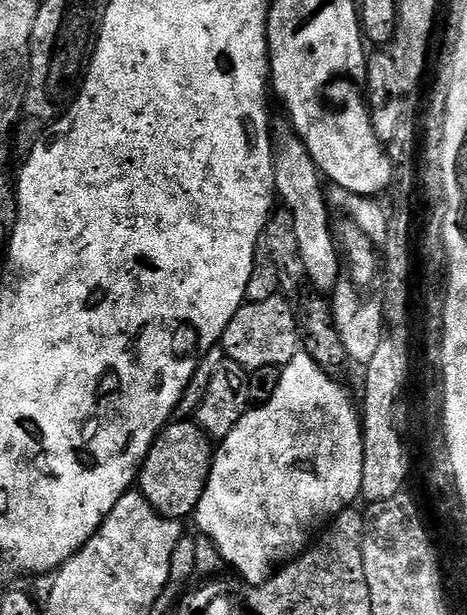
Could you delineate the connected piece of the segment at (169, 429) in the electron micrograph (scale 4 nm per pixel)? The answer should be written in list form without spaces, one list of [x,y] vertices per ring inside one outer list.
[[[173,421],[156,436],[137,476],[138,490],[157,513],[171,520],[186,520],[195,513],[212,469],[214,446],[195,421]]]

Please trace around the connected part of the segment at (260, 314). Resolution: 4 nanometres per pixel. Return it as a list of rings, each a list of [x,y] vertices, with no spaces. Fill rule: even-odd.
[[[277,294],[266,298],[266,302],[244,303],[230,318],[230,326],[226,326],[222,347],[227,359],[238,366],[248,369],[249,373],[259,367],[276,367],[283,369],[301,351],[300,326],[296,322],[297,309],[291,299]]]

